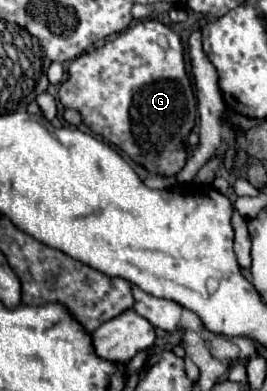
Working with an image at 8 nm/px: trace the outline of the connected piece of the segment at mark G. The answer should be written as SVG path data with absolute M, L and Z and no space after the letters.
M148 19L120 33L114 41L96 47L72 61L68 81L62 83L58 99L64 107L82 113L84 123L108 143L122 149L132 161L158 177L174 177L186 163L186 139L196 121L196 99L186 73L182 37L168 25Z

